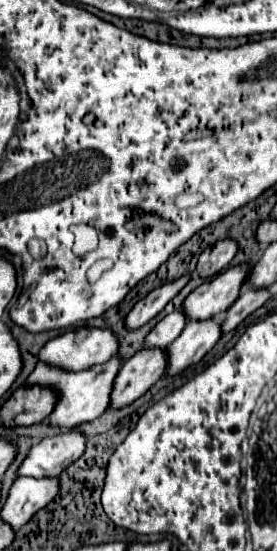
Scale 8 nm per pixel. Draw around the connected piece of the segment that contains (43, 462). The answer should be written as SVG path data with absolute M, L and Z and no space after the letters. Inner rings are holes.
M77 431L45 437L33 445L17 469L27 477L57 477L67 465L75 463L85 451L85 435Z

